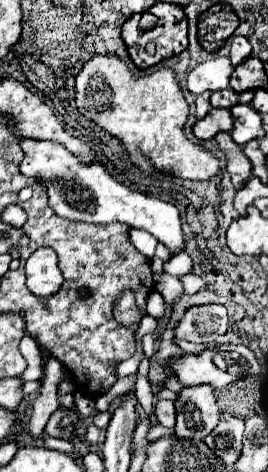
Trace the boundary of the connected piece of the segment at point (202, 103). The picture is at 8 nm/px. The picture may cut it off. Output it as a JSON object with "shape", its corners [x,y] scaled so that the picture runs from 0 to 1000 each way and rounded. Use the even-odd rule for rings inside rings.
{"shape":[[[754,197],[731,206],[731,248],[754,252],[784,235],[784,197]]]}

